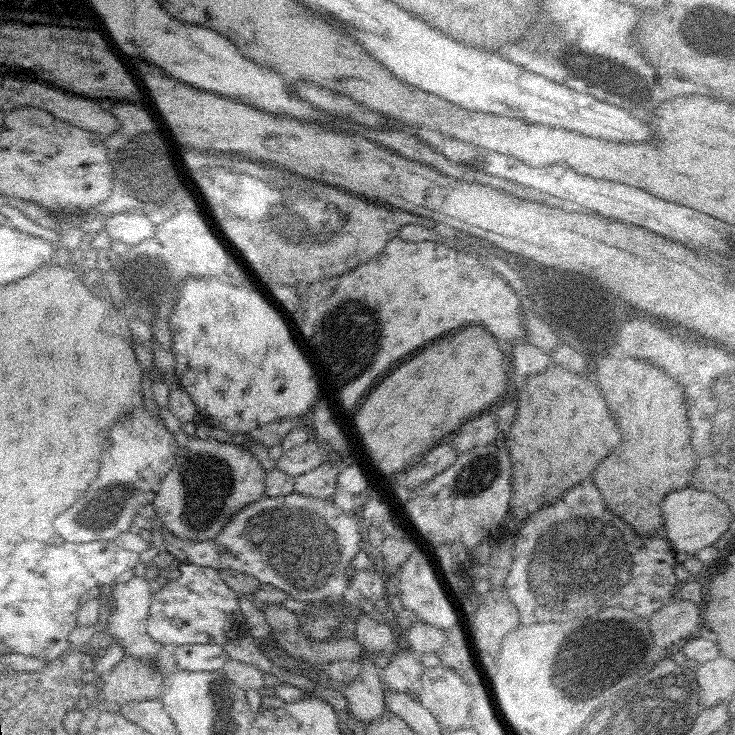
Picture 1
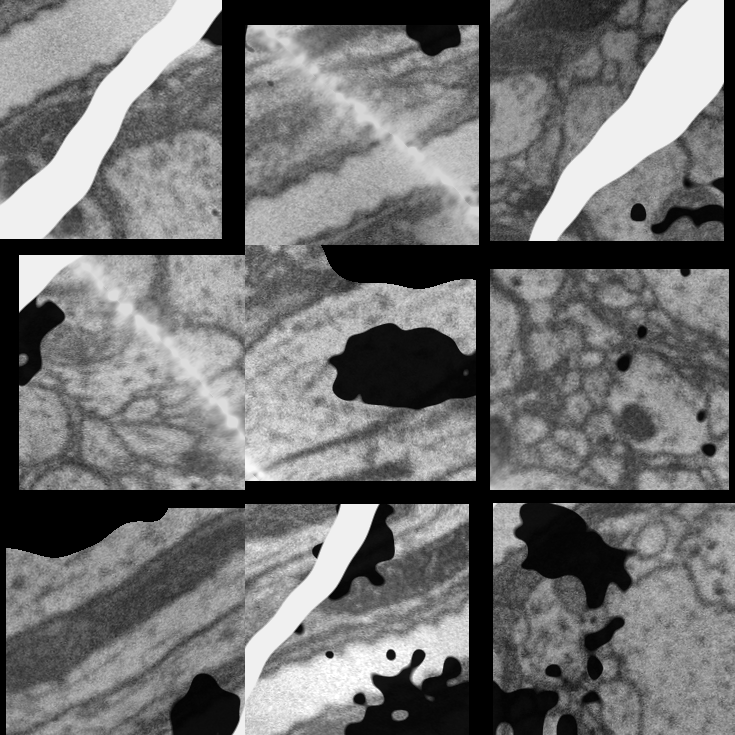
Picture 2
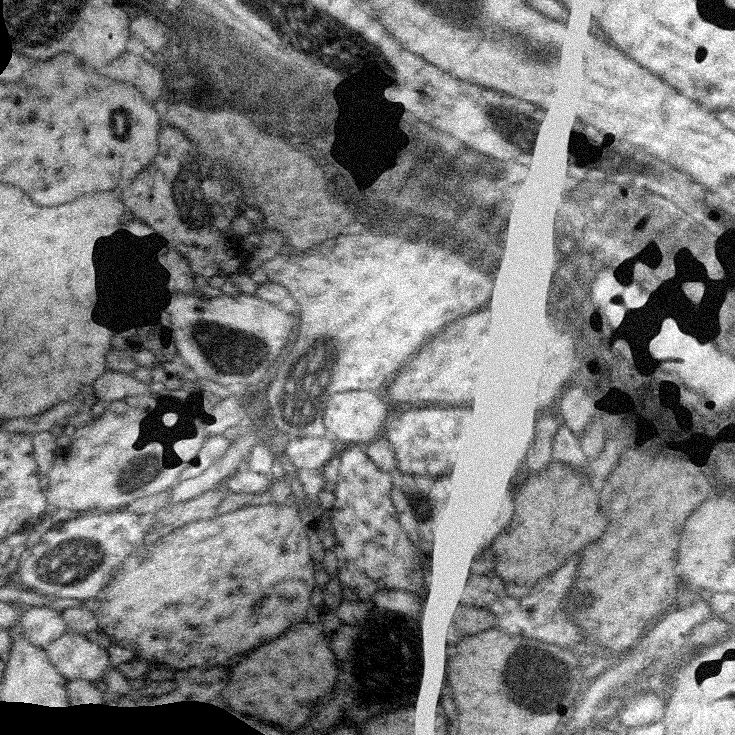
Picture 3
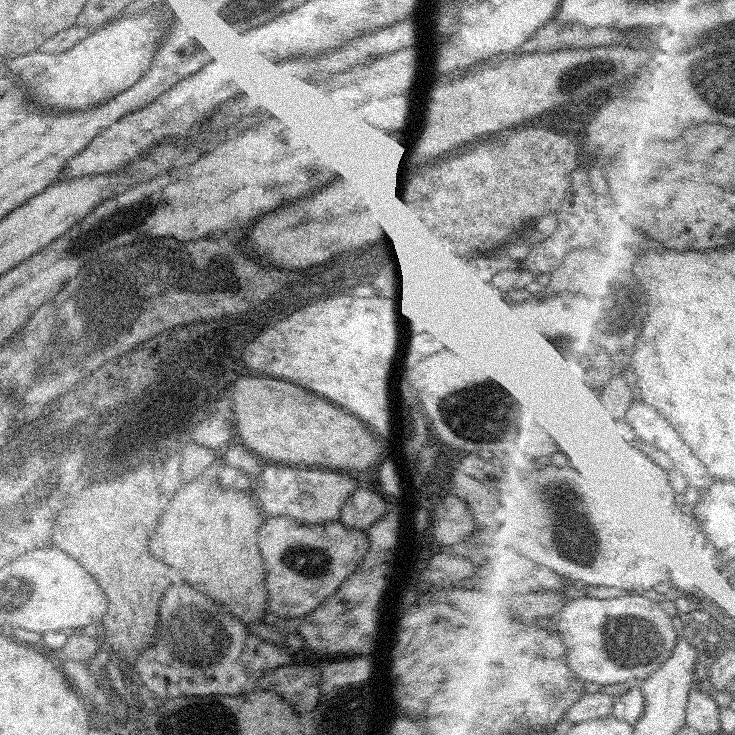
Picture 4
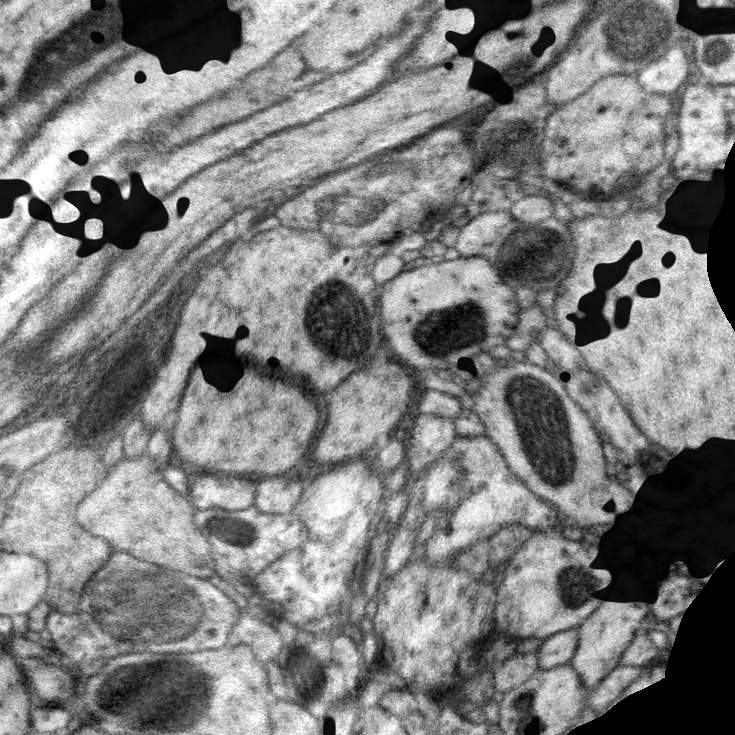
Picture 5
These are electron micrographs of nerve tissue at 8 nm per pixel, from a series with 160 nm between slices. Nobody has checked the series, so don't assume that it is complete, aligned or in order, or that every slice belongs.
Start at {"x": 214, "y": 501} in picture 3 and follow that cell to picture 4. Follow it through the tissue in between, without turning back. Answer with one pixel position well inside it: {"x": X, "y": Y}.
{"x": 531, "y": 605}

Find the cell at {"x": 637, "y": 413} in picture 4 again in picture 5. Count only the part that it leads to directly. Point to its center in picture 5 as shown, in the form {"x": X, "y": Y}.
{"x": 559, "y": 351}

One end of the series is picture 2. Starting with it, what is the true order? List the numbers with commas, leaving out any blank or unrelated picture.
2, 3, 4, 5, 1

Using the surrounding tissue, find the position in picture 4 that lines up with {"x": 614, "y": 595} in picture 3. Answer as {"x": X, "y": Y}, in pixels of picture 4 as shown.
{"x": 147, "y": 642}

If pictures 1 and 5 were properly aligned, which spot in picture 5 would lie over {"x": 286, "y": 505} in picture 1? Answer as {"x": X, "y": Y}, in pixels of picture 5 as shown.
{"x": 463, "y": 437}

